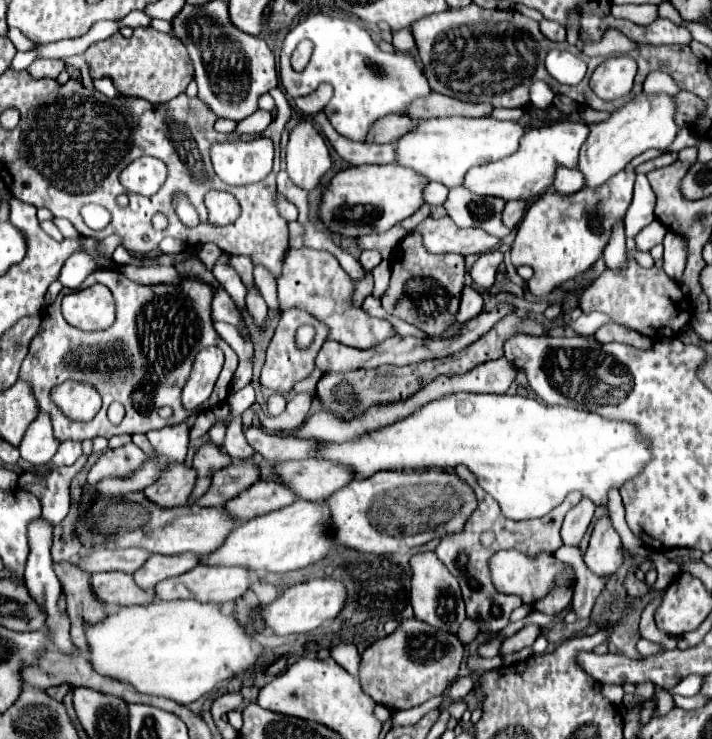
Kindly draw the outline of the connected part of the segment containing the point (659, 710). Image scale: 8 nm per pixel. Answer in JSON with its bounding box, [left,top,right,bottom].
[656,687,674,717]

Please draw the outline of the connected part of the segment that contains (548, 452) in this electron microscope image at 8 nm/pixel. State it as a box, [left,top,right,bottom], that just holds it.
[318,393,650,519]

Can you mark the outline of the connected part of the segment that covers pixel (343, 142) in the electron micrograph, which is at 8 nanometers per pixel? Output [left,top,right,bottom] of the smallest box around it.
[312,111,396,165]

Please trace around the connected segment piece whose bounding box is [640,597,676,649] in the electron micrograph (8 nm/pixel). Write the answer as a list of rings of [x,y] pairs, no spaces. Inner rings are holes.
[[[660,597],[654,599],[642,613],[642,619],[640,619],[640,635],[656,645],[664,645],[664,649],[676,649],[676,639],[674,637],[668,637],[664,631],[660,631],[654,623],[654,609],[658,607],[660,603]]]

